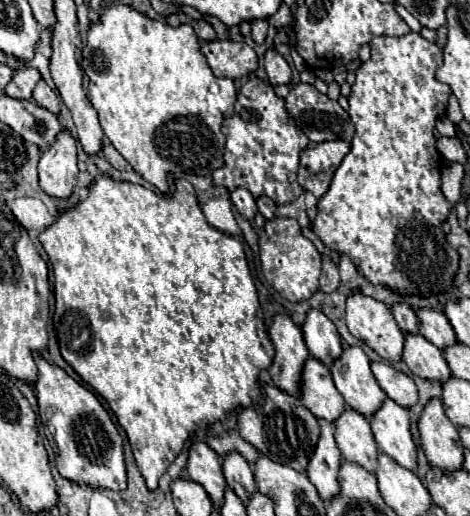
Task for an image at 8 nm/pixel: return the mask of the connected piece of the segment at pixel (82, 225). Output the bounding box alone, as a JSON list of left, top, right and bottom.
[39,175,275,491]

